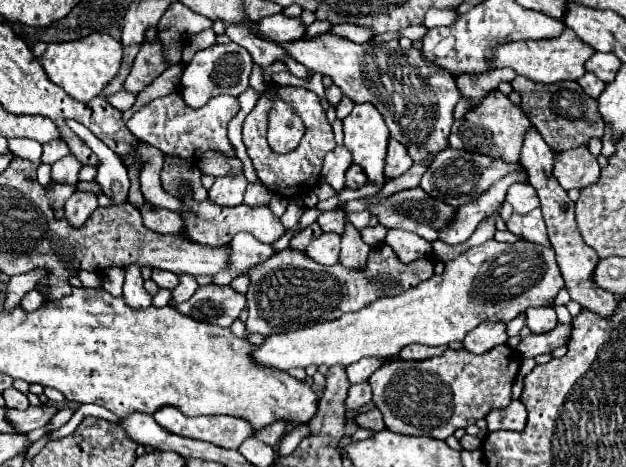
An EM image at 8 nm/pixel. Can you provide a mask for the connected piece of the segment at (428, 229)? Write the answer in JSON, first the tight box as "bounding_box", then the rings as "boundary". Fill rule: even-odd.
{"bounding_box":[368,188,454,242],"boundary":[[[410,188],[410,190],[396,192],[396,194],[388,196],[384,202],[378,202],[378,204],[370,206],[368,212],[370,212],[372,216],[376,216],[378,222],[380,222],[382,226],[386,226],[388,230],[392,230],[392,228],[408,230],[408,232],[418,234],[418,236],[424,238],[424,240],[430,240],[430,242],[438,240],[438,232],[440,232],[444,226],[448,226],[448,222],[450,222],[452,216],[454,216],[454,208],[452,208],[452,206],[430,198],[428,194],[424,194],[422,188]]]}

